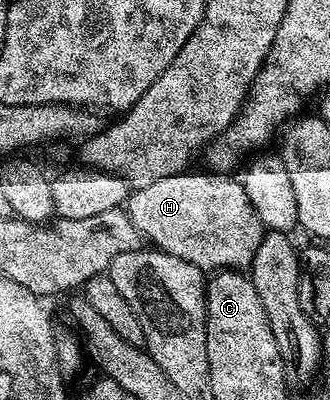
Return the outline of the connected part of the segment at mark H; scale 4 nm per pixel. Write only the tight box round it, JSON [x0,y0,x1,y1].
[123,170,263,270]

